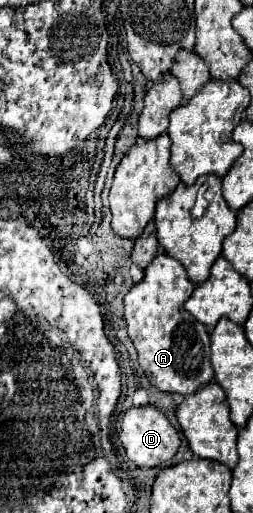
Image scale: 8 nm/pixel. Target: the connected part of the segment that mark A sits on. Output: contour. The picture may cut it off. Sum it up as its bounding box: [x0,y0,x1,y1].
[124,253,214,395]

